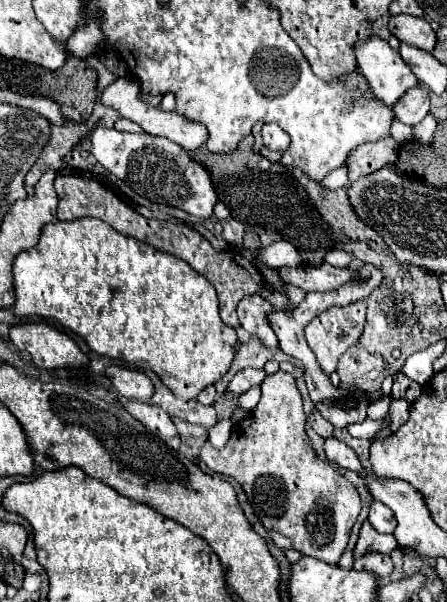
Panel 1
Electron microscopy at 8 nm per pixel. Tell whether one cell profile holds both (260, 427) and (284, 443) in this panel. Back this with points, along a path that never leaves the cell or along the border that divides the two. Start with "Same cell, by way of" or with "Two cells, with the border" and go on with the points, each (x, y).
Same cell, by way of (282, 430)

